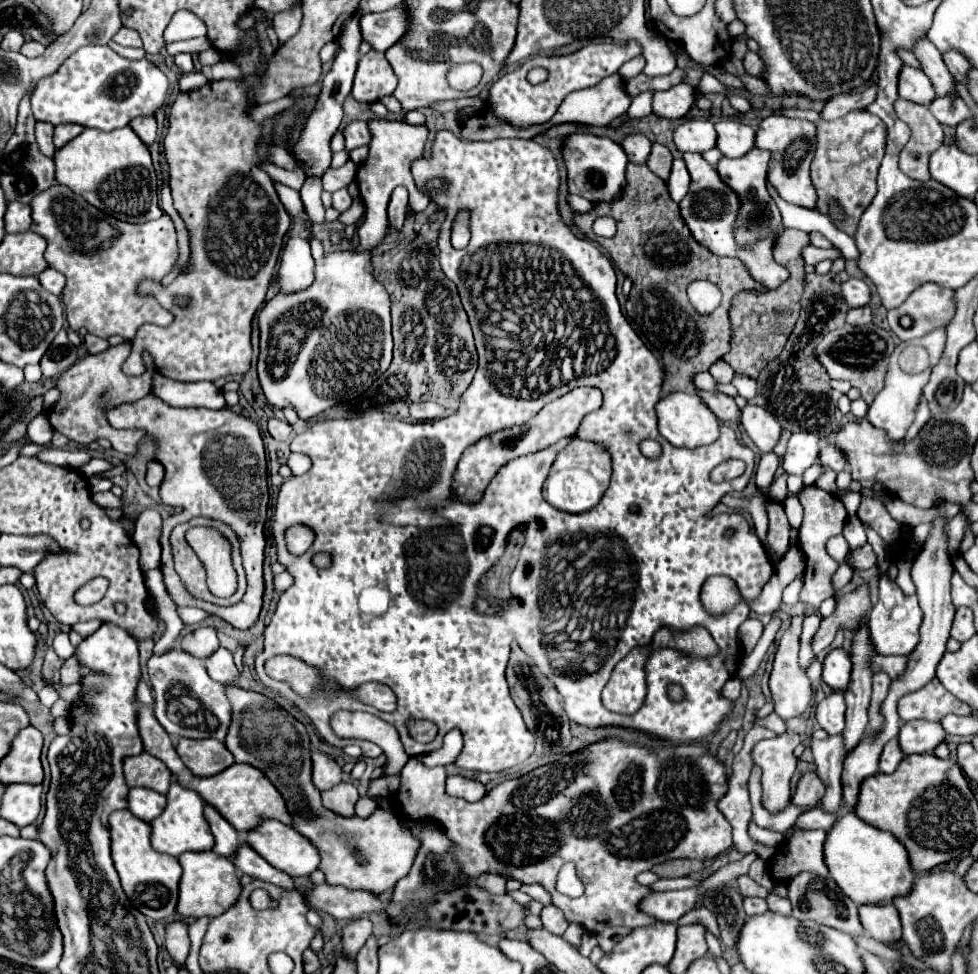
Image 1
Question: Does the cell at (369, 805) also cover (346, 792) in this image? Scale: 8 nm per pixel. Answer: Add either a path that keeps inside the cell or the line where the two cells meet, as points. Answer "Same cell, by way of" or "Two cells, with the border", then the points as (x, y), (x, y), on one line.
Two cells, with the border (355, 815), (354, 807), (357, 803), (357, 800), (360, 798)

